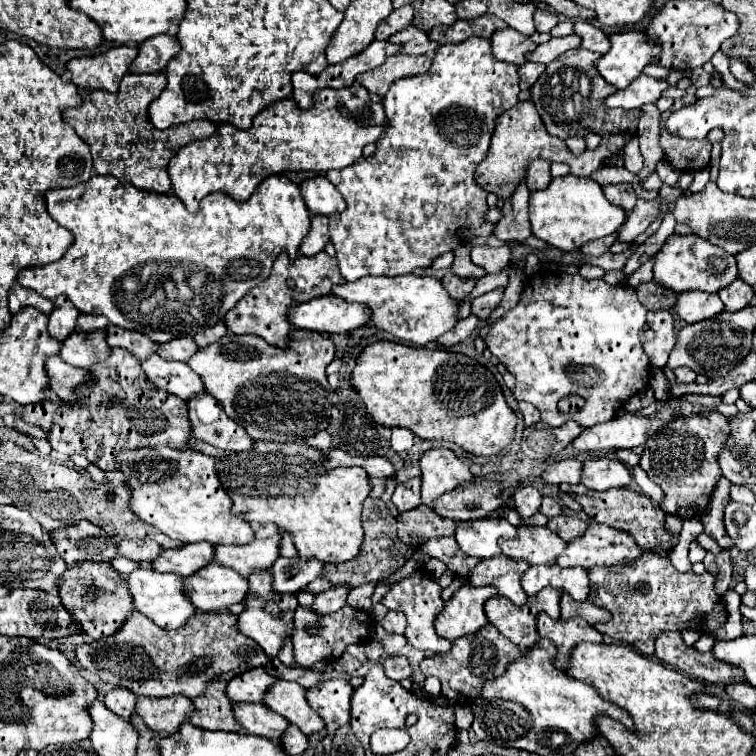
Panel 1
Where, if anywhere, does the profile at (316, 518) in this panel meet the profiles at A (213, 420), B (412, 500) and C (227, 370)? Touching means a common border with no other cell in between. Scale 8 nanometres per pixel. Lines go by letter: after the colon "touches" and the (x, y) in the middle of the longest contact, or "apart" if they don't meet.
A: touches (241, 452)
B: apart
C: touches (279, 442)

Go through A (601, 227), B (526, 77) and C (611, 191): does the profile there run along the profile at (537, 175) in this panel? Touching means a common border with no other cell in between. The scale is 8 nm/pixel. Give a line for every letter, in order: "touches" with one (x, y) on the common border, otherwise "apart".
A: touches (543, 189)
B: apart
C: apart

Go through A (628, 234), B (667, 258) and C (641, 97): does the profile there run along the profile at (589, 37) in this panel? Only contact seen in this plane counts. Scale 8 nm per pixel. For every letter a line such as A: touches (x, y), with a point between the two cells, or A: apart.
A: apart
B: apart
C: apart

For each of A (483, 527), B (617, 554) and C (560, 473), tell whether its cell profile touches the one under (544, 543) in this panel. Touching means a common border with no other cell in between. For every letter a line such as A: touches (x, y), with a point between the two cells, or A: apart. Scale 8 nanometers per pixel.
A: touches (506, 538)
B: touches (561, 552)
C: apart

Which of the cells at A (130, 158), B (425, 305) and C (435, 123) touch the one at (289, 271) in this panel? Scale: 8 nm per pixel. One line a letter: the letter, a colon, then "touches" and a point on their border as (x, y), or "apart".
A: apart
B: touches (338, 284)
C: touches (339, 269)

